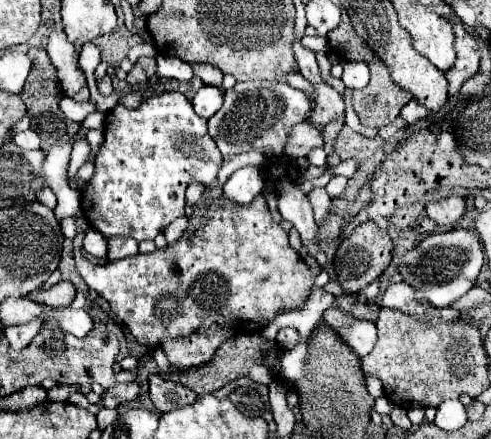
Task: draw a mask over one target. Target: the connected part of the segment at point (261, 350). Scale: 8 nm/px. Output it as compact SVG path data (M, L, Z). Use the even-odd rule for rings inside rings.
M237 333L233 335L227 343L221 343L221 347L215 351L213 359L209 363L203 363L199 367L191 367L187 371L171 371L167 375L167 379L175 381L175 383L181 383L185 385L187 389L191 389L195 395L209 395L209 393L215 393L217 389L249 375L249 369L253 365L267 365L271 375L277 379L277 381L283 381L283 375L279 371L281 367L281 357L285 355L285 351L277 345L277 341L269 341L265 339L261 333L251 333L251 335L245 335L245 333ZM277 349L277 351L275 351Z

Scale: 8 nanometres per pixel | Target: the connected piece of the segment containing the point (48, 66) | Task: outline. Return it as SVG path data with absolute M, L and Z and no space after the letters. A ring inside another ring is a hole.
M29 49L29 59L33 61L31 73L27 77L25 89L19 95L23 99L23 103L27 105L27 111L31 113L31 129L41 137L41 149L49 151L53 145L65 145L71 139L75 139L75 135L79 133L81 125L73 123L71 119L67 119L61 111L59 111L59 101L63 97L63 91L59 89L59 81L55 75L55 67L49 61L49 55L45 49Z

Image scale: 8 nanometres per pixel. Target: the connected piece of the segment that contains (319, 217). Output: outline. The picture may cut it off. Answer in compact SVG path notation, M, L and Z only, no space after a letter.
M313 189L313 191L309 193L309 201L311 201L313 211L315 211L315 221L321 225L323 219L329 215L331 199L329 199L329 195L325 193L325 189Z

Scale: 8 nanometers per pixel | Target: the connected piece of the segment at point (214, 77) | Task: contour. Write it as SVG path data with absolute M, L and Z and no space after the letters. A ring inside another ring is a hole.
M201 63L201 65L191 65L193 67L193 73L203 79L203 83L215 83L215 87L223 89L221 87L221 79L223 79L223 73L219 67L211 67L209 63Z

